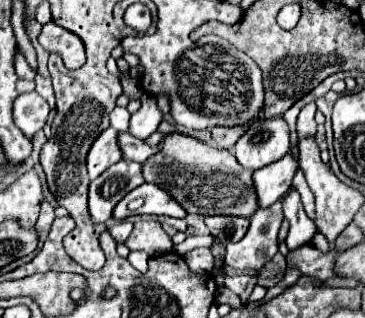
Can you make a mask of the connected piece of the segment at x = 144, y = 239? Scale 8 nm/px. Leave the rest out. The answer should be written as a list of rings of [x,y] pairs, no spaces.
[[[139,221],[135,223],[129,239],[125,245],[131,251],[145,251],[149,257],[157,257],[163,253],[173,251],[171,237],[163,231],[161,223],[157,221]]]

